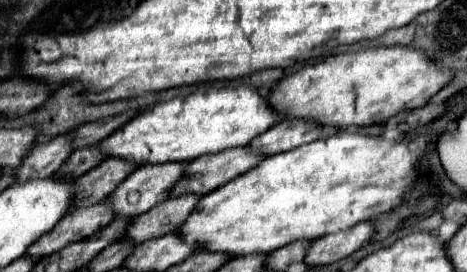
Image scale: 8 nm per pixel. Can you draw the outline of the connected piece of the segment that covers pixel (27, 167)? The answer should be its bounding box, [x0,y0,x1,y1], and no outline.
[16,135,72,181]

